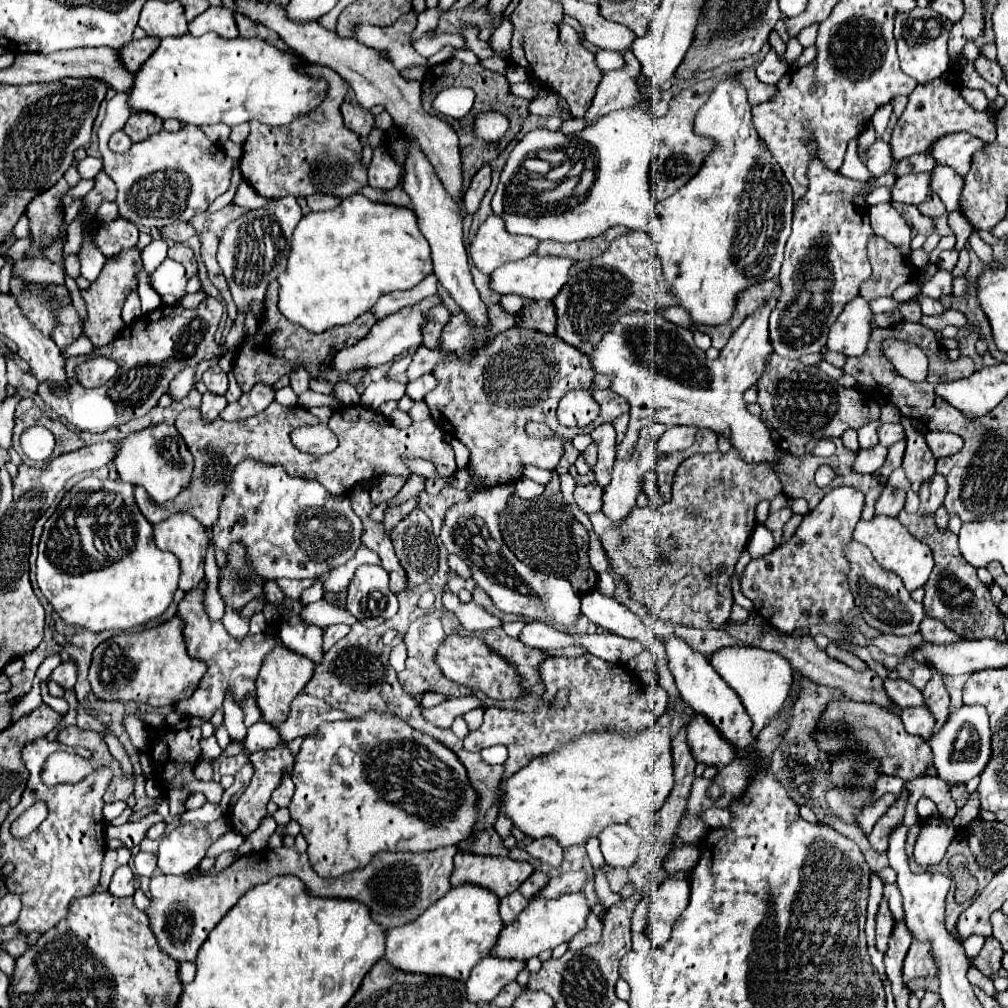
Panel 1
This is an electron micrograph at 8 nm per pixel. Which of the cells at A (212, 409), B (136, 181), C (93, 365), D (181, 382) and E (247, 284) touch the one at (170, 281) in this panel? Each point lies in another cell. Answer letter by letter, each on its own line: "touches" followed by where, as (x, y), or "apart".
A: apart
B: apart
C: apart
D: apart
E: apart

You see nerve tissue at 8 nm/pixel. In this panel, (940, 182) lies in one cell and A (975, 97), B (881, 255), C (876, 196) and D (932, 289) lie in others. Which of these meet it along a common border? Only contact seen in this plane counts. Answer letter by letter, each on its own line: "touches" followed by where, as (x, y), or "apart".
A: apart
B: apart
C: apart
D: apart

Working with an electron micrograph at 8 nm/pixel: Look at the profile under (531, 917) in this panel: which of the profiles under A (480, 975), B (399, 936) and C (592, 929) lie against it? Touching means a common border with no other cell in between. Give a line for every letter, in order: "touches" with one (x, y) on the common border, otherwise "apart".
A: touches (507, 958)
B: touches (496, 939)
C: touches (581, 928)

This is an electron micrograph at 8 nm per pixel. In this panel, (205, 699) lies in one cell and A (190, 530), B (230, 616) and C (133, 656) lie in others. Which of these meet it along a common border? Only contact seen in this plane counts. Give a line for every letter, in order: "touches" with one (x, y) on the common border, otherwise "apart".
A: touches (193, 587)
B: touches (231, 634)
C: touches (191, 657)

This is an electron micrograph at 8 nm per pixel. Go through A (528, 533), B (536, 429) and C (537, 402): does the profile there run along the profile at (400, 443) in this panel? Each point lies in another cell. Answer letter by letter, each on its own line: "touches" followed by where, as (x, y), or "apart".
A: apart
B: apart
C: touches (438, 425)

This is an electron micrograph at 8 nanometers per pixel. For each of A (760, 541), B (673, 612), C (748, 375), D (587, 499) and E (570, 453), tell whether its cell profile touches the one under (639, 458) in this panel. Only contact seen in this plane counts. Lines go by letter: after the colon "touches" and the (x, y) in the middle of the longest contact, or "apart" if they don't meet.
A: apart
B: touches (620, 519)
C: touches (638, 438)
D: touches (601, 499)
E: apart

